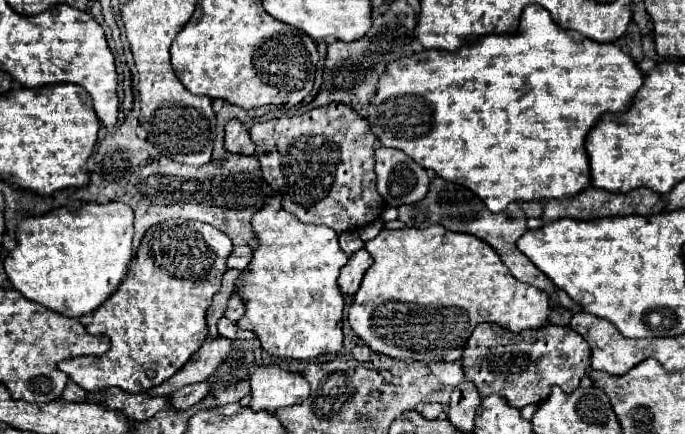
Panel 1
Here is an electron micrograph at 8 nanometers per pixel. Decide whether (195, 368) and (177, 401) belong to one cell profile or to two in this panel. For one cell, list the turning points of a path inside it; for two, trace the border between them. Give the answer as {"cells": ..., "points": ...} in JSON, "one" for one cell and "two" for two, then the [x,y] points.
{"cells":"two","points":[[170,396],[186,385],[208,380]]}

